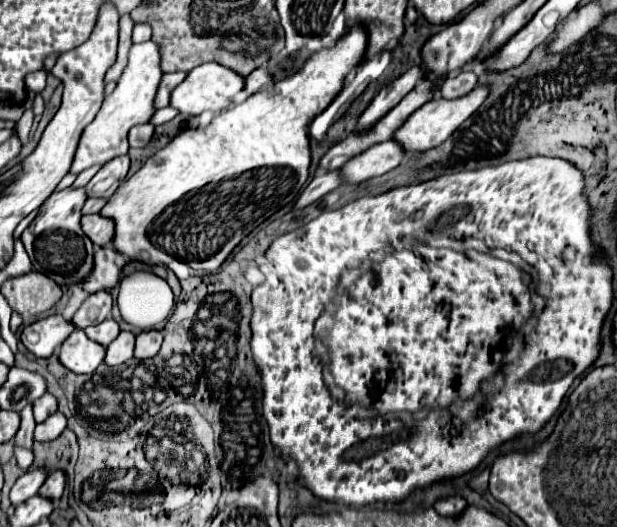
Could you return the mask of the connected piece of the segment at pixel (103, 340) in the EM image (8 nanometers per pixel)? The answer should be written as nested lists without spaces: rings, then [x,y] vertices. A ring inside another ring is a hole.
[[[106,319],[106,321],[98,323],[98,325],[86,327],[86,329],[84,329],[84,333],[88,335],[88,339],[92,339],[92,341],[100,343],[102,347],[106,347],[106,345],[110,345],[110,343],[112,343],[112,339],[114,339],[114,337],[118,337],[120,329],[118,329],[118,323],[116,323],[114,319]]]

